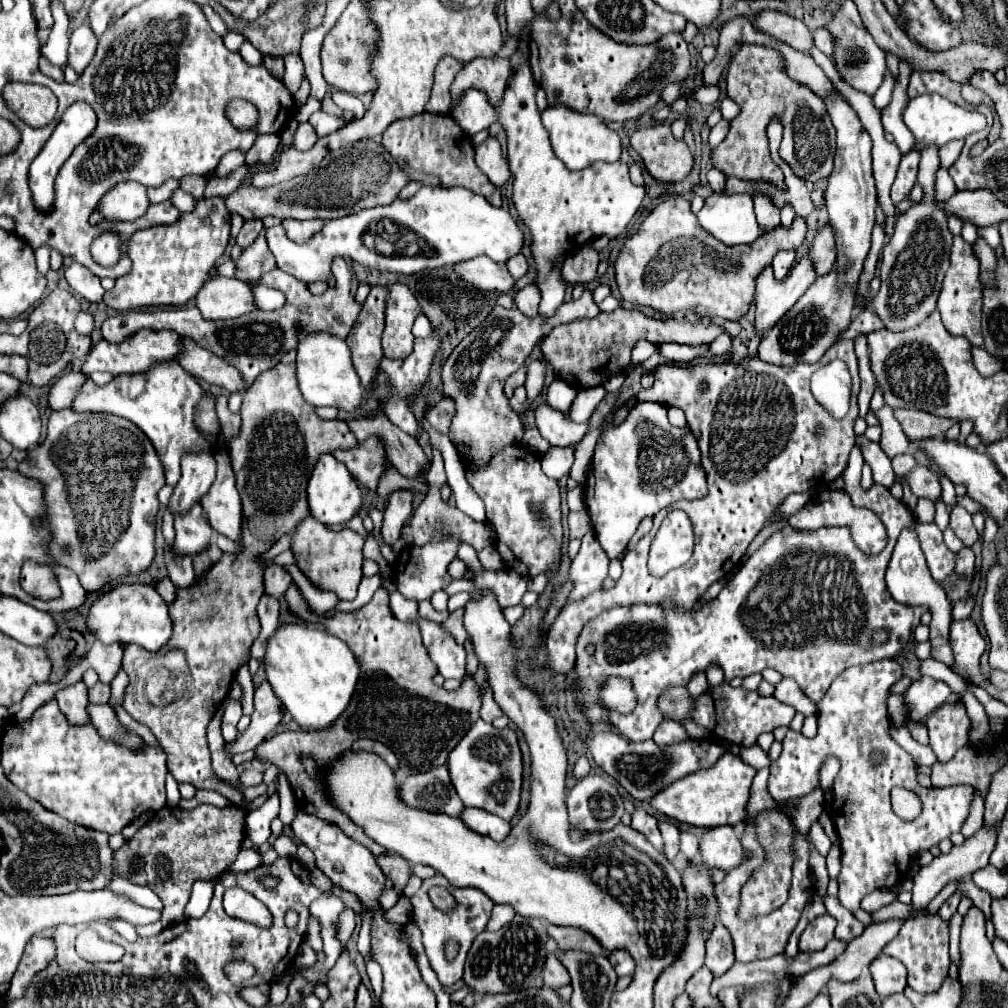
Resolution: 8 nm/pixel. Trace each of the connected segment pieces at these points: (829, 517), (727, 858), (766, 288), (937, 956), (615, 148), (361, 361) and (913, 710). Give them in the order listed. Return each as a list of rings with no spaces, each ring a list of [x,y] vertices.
[[[829,489],[829,491],[819,493],[817,497],[813,497],[799,513],[789,517],[789,525],[795,529],[809,529],[809,531],[819,529],[819,527],[829,527],[829,525],[845,525],[851,529],[855,545],[861,551],[865,551],[867,555],[875,555],[875,553],[883,551],[883,547],[887,543],[887,533],[885,533],[885,527],[879,521],[879,517],[869,509],[855,507],[851,503],[851,497],[841,489]]]
[[[723,825],[707,831],[701,837],[701,853],[703,853],[703,861],[711,869],[717,867],[723,871],[733,869],[747,859],[747,851],[743,851],[743,845],[737,839],[735,829],[731,825]]]
[[[809,253],[795,263],[795,267],[783,281],[777,281],[773,277],[773,271],[767,267],[757,277],[757,287],[755,287],[757,331],[773,327],[797,303],[797,299],[805,295],[805,291],[815,283],[815,279],[817,271],[813,267],[813,259]]]
[[[939,915],[917,916],[909,919],[901,927],[897,937],[887,943],[883,953],[903,961],[907,967],[907,983],[919,993],[931,993],[939,989],[941,981],[947,977],[949,969],[949,931],[947,923]]]
[[[549,105],[543,113],[543,125],[551,135],[551,143],[553,143],[553,151],[555,155],[573,171],[585,169],[589,165],[593,165],[595,161],[617,161],[621,155],[621,139],[619,135],[609,129],[599,117],[595,115],[585,115],[579,113],[571,107],[565,105]]]
[[[373,287],[361,307],[355,327],[351,329],[351,335],[347,335],[353,365],[363,377],[363,387],[371,387],[371,381],[379,371],[379,361],[383,357],[381,333],[385,323],[385,297],[387,289]]]
[[[919,679],[905,691],[907,717],[914,722],[925,722],[931,711],[941,707],[951,689],[947,684],[937,684],[933,679]]]

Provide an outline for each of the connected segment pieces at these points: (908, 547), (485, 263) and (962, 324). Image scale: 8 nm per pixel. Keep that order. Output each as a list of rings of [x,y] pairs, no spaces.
[[[903,531],[897,539],[893,557],[887,567],[887,587],[893,595],[893,599],[899,603],[929,605],[929,611],[933,615],[931,625],[929,625],[931,627],[931,639],[929,639],[931,641],[931,657],[937,661],[943,661],[947,667],[953,669],[955,661],[953,661],[953,653],[951,653],[951,645],[949,645],[949,627],[943,627],[943,625],[951,623],[951,601],[947,599],[945,591],[933,581],[933,577],[927,569],[927,563],[925,563],[925,555],[919,547],[919,539],[913,531]]]
[[[475,257],[475,259],[469,259],[467,263],[457,263],[453,269],[459,271],[461,279],[465,279],[467,283],[483,291],[505,293],[515,285],[515,279],[509,275],[507,267],[487,257]]]
[[[961,235],[953,239],[953,249],[951,249],[951,265],[945,273],[941,295],[937,301],[937,309],[941,313],[943,325],[951,335],[961,335],[967,337],[973,347],[983,345],[981,337],[981,281],[979,281],[979,259],[973,251],[973,245],[963,241]]]

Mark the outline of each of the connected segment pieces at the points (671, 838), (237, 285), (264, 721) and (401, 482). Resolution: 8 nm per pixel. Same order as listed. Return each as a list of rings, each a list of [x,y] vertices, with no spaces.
[[[659,821],[659,831],[663,835],[663,843],[665,843],[665,855],[667,859],[673,859],[679,853],[679,827],[671,821]]]
[[[209,275],[199,289],[195,303],[205,319],[235,319],[255,311],[251,287],[239,279]]]
[[[265,681],[255,689],[253,695],[253,713],[249,727],[237,735],[235,743],[225,743],[225,751],[229,755],[245,753],[255,749],[261,741],[265,741],[275,727],[279,725],[283,713],[281,713],[281,701],[275,697],[271,685]]]
[[[390,462],[387,463],[386,467],[387,471],[385,471],[385,475],[381,477],[379,487],[377,488],[377,494],[380,498],[386,500],[389,494],[399,489],[413,489],[421,493],[428,493],[429,486],[417,480],[403,477]]]

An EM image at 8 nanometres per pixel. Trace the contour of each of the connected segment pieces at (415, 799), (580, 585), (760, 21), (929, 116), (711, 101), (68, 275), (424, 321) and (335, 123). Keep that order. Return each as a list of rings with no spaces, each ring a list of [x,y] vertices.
[[[447,765],[435,767],[435,771],[409,775],[405,783],[401,783],[401,799],[411,807],[447,813],[451,817],[459,817],[463,811],[463,803],[451,783]]]
[[[589,531],[581,539],[581,549],[577,557],[571,563],[571,579],[575,583],[569,599],[581,599],[591,591],[601,589],[603,579],[607,577],[607,555],[599,547],[599,541],[595,539],[595,533]]]
[[[761,11],[755,25],[763,33],[789,43],[797,51],[811,51],[811,47],[813,47],[813,35],[811,35],[809,27],[801,19],[795,19],[787,13]]]
[[[937,93],[919,95],[917,99],[911,99],[911,101],[903,113],[903,121],[905,121],[907,129],[915,135],[915,151],[919,151],[919,153],[929,145],[943,147],[945,143],[949,143],[953,139],[965,139],[969,133],[977,133],[977,131],[983,131],[987,127],[983,113],[963,109]]]
[[[703,85],[695,89],[695,99],[703,105],[715,105],[719,101],[719,95],[721,95],[719,85],[709,85],[709,87]]]
[[[73,263],[71,267],[65,269],[65,279],[83,299],[87,299],[91,303],[101,303],[103,301],[105,289],[101,287],[99,277],[91,275],[91,271],[87,271],[87,267],[83,267],[79,263]]]
[[[421,313],[421,315],[417,315],[417,319],[415,319],[415,325],[413,325],[413,335],[415,337],[427,337],[427,335],[431,335],[431,325],[429,325],[429,319]]]
[[[317,111],[317,113],[313,113],[313,115],[309,117],[309,123],[313,125],[317,137],[325,137],[325,135],[337,131],[339,127],[343,127],[343,125],[347,123],[347,119],[335,117],[335,115],[327,115],[327,113],[323,113],[323,111]]]

